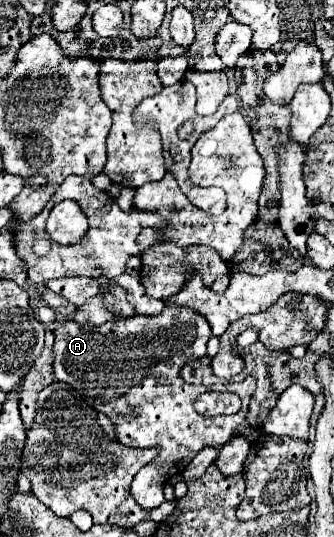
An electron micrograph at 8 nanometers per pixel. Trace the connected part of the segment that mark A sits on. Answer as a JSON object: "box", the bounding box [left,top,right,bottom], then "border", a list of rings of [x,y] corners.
{"box":[53,306,259,510],"border":[[[165,306],[157,316],[133,316],[133,320],[111,320],[101,326],[79,326],[67,320],[55,330],[53,368],[57,380],[73,386],[87,406],[103,412],[113,422],[117,442],[123,446],[151,448],[161,444],[161,454],[142,467],[131,482],[131,496],[145,510],[157,508],[165,500],[165,482],[181,474],[201,448],[221,448],[233,436],[243,436],[249,442],[259,436],[259,430],[251,428],[245,420],[253,394],[251,376],[237,382],[237,394],[243,400],[241,412],[217,418],[195,412],[195,398],[213,388],[185,384],[181,368],[205,356],[209,336],[211,328],[207,320],[181,306]]]}

